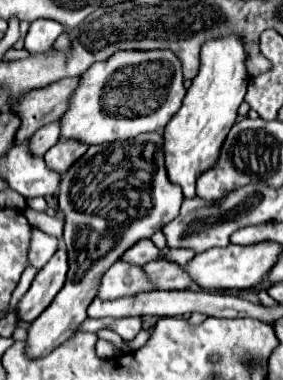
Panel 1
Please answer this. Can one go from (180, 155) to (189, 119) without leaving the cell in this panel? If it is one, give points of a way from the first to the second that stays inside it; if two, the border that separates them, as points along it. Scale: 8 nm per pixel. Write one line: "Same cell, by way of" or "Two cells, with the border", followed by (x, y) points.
Same cell, by way of (185, 138)

